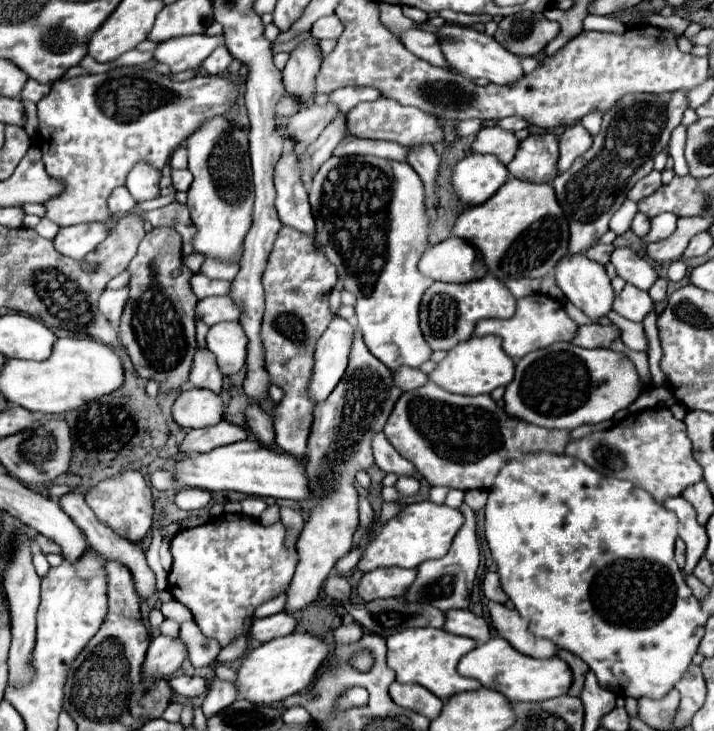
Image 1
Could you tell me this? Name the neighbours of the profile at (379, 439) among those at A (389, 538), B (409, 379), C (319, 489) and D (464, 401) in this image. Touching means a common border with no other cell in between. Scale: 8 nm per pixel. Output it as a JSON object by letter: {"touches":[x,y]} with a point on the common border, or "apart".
{"A":"apart","B":"apart","C":{"touches":[371,446]},"D":{"touches":[398,451]}}

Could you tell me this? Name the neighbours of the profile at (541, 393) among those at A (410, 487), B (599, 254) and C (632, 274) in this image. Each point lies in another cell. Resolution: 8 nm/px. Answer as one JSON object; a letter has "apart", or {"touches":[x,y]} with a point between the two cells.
{"A":"apart","B":"apart","C":"apart"}

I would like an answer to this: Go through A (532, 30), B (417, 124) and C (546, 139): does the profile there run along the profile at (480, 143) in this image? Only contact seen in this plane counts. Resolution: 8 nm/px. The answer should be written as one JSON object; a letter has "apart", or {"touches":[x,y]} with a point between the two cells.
{"A":"apart","B":"apart","C":{"touches":[514,153]}}

